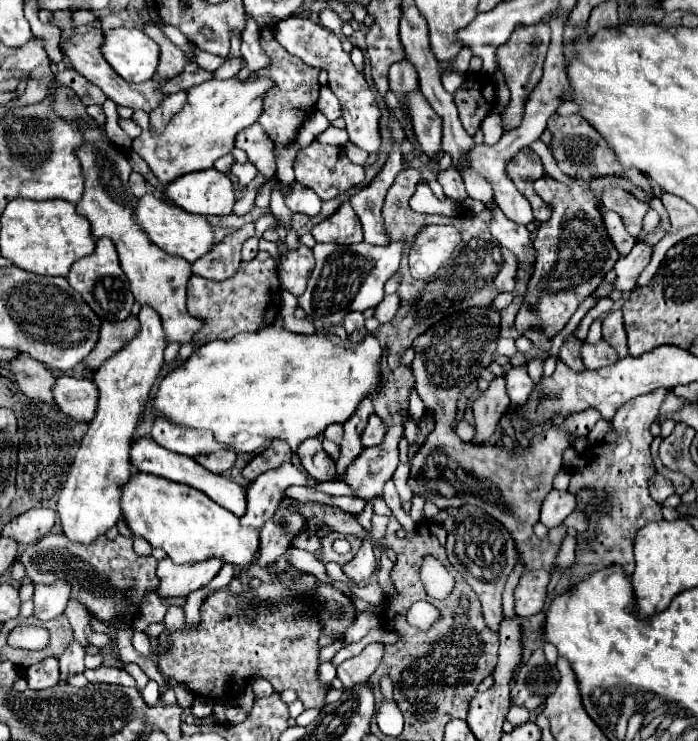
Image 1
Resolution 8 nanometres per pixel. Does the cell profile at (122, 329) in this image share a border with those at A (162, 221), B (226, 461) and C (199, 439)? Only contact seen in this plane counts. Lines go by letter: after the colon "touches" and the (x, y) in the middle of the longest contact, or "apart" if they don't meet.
A: apart
B: apart
C: apart

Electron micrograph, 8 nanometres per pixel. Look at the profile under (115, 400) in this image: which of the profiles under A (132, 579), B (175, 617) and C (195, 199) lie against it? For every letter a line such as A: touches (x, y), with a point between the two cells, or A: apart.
A: touches (79, 543)
B: apart
C: apart

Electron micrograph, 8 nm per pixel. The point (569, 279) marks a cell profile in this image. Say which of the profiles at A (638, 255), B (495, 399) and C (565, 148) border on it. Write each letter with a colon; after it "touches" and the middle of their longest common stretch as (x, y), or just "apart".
A: touches (596, 286)
B: apart
C: touches (582, 181)

